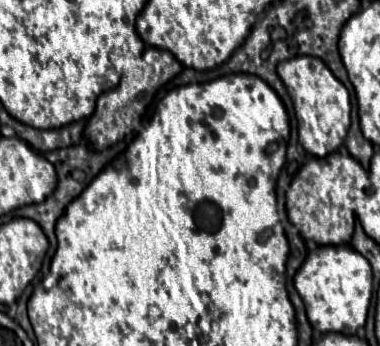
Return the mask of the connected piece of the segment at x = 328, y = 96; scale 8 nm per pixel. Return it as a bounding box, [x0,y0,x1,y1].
[277,56,351,156]

